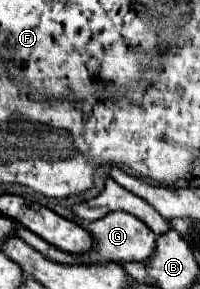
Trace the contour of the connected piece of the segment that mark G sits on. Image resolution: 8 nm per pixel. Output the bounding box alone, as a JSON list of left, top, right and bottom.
[17,211,157,265]

